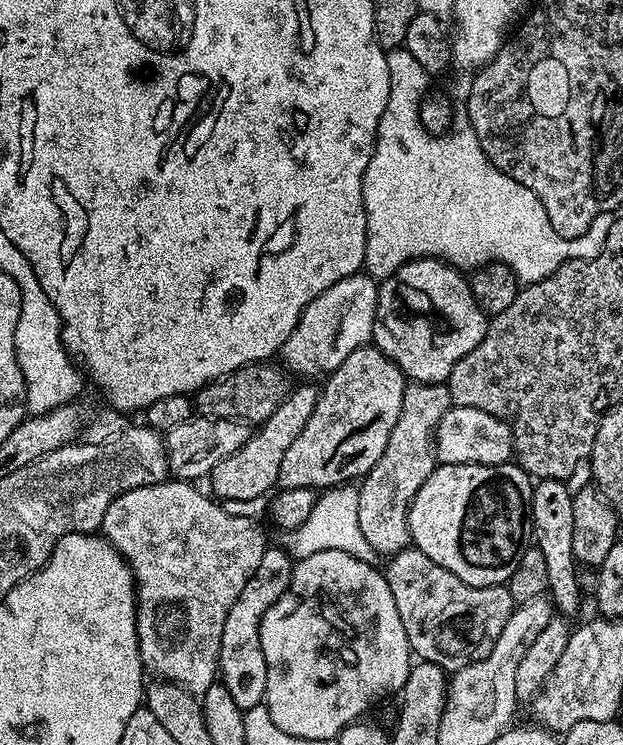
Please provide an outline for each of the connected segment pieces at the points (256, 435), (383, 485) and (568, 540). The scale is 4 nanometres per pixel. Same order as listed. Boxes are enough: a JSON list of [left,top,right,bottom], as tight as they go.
[[210,386,319,502],[358,383,453,554],[530,480,580,616]]

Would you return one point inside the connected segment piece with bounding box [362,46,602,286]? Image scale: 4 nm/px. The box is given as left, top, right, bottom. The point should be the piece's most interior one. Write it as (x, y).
(425, 196)

